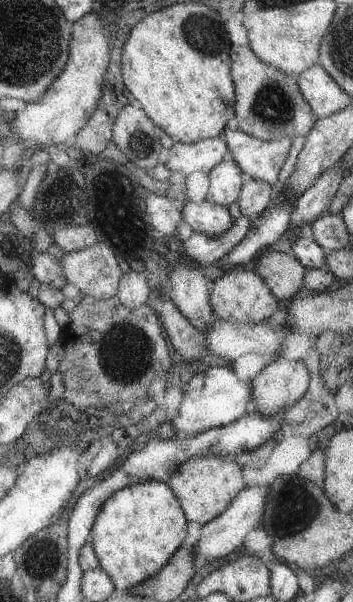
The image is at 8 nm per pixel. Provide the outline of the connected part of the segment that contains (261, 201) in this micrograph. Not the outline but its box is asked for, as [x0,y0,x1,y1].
[237,179,274,219]

